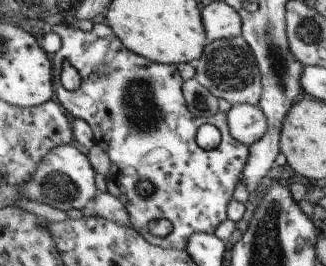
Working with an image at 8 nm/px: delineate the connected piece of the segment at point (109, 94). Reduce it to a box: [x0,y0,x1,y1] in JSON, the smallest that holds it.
[46,21,247,250]

